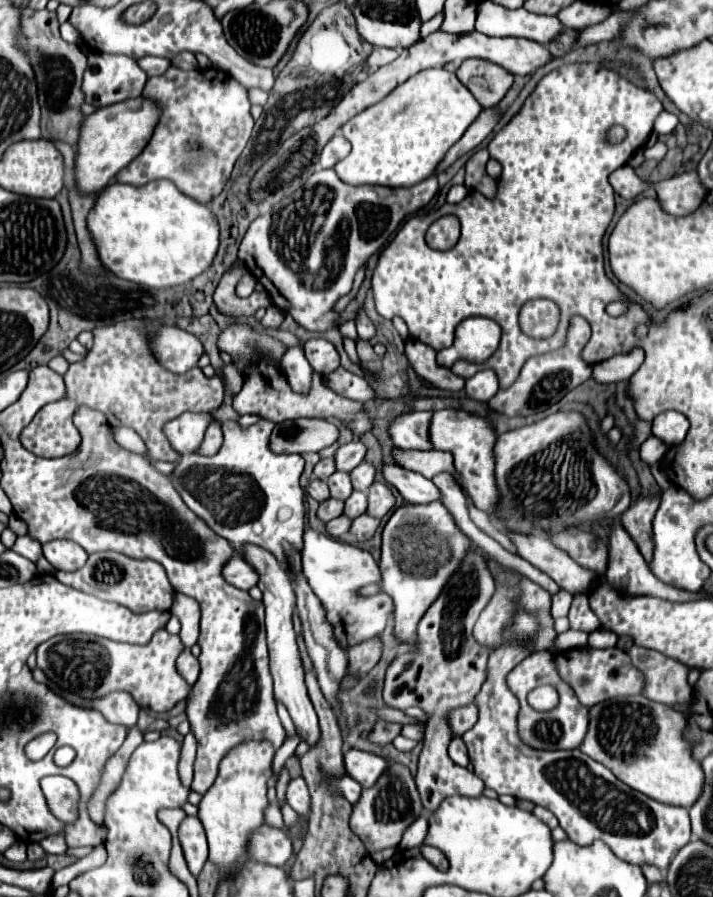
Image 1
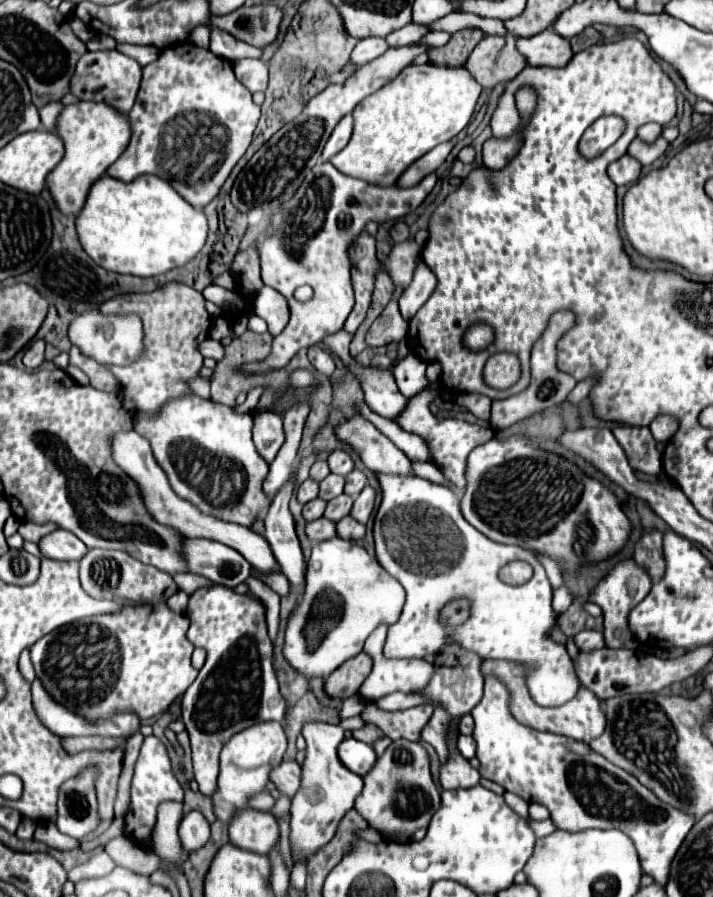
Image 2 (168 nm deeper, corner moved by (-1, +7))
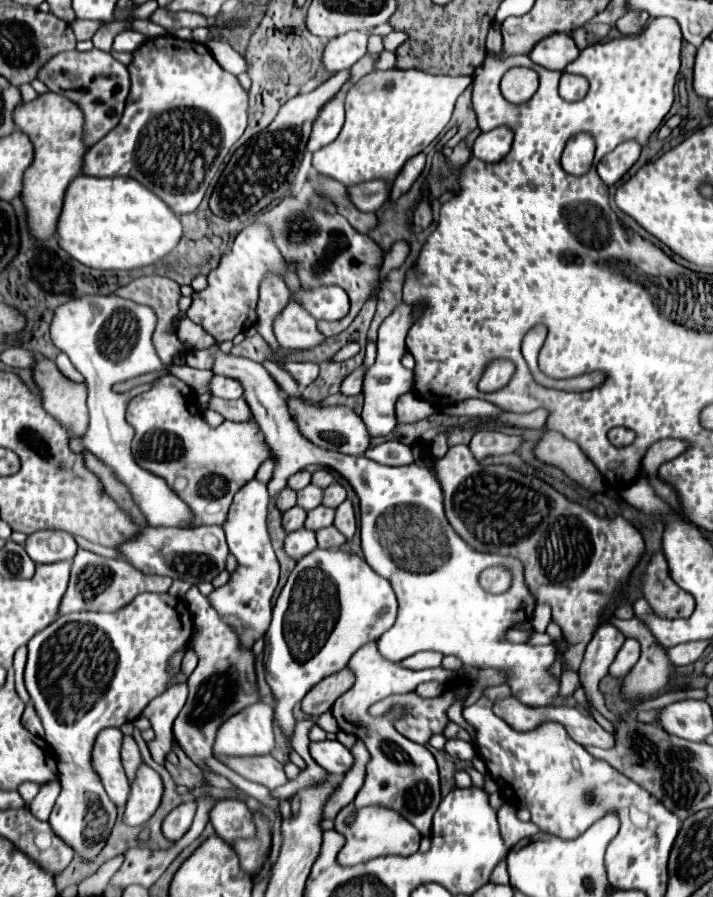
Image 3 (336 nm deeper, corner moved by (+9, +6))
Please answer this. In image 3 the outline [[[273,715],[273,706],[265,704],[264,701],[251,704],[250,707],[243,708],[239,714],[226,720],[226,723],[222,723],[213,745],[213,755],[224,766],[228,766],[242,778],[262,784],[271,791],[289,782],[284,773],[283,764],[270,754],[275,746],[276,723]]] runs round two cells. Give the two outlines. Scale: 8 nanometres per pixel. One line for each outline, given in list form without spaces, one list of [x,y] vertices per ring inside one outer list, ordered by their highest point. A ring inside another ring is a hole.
[[[264,701],[243,708],[218,728],[213,755],[235,757],[270,754],[275,746],[273,706]]]
[[[271,754],[248,757],[215,755],[215,758],[242,778],[262,784],[271,791],[289,782],[283,764],[275,760]]]

